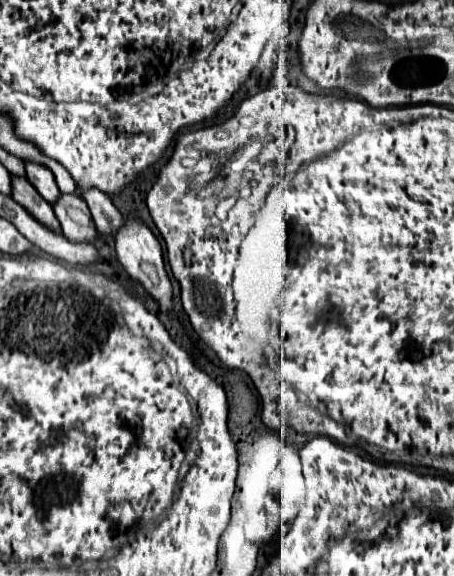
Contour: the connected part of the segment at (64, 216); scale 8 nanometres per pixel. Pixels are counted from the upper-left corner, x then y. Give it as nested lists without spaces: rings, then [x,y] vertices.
[[[62,193],[52,209],[60,221],[64,235],[74,237],[74,241],[96,239],[96,227],[90,217],[90,209],[80,195],[76,197],[76,193]]]

